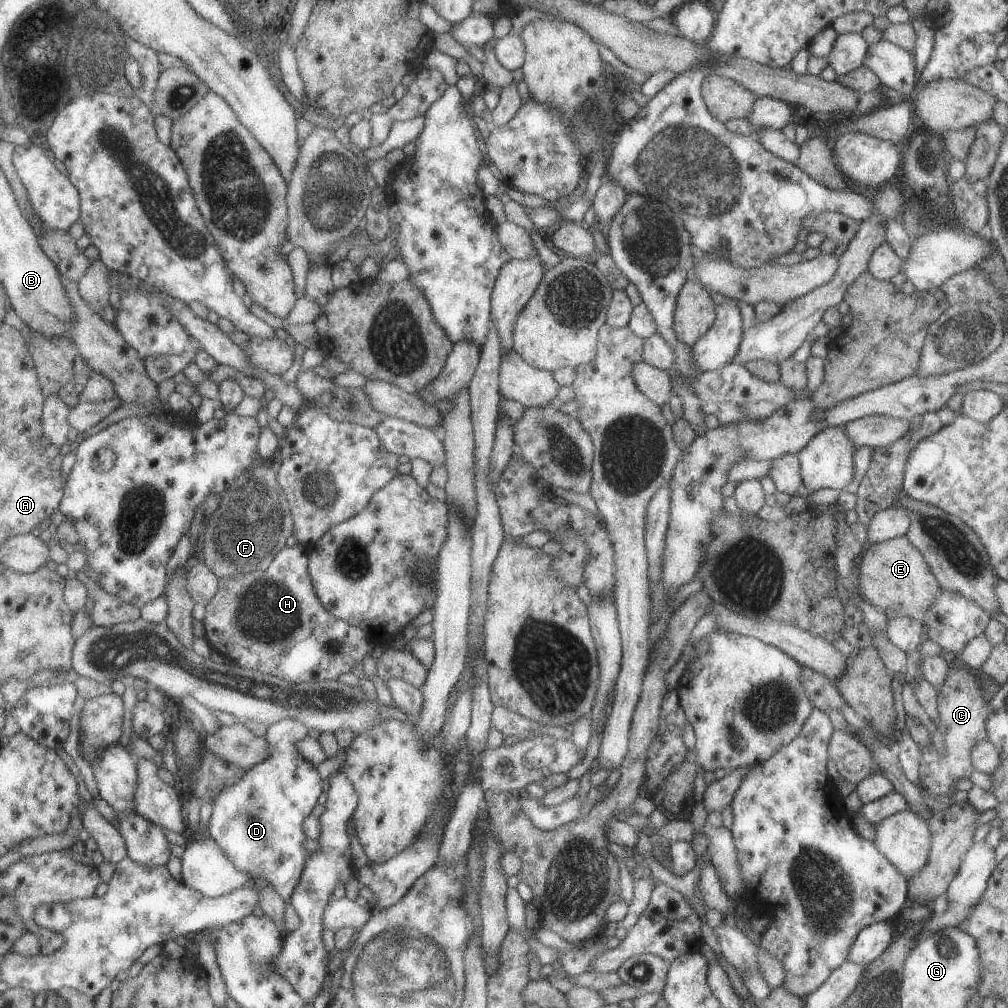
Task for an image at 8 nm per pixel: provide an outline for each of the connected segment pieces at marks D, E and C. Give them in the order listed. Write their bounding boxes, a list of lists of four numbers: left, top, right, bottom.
[[208,718,324,902],[858,535,941,622],[918,666,989,797]]

